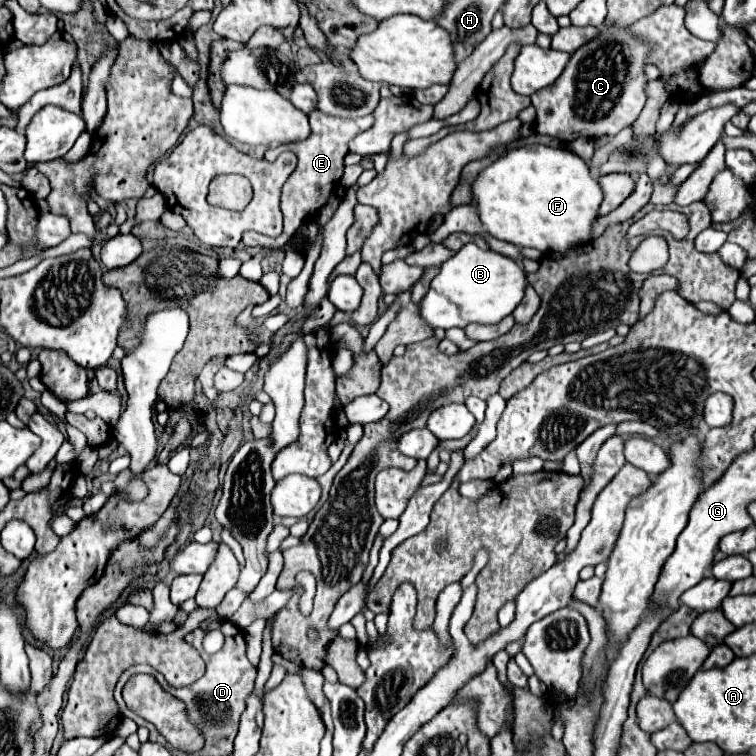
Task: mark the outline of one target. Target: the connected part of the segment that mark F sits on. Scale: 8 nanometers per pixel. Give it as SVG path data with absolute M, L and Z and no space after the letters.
M527 145L511 149L505 157L497 159L473 181L473 199L479 205L479 219L485 225L487 233L495 239L513 243L517 247L533 247L537 251L563 253L575 245L587 243L591 239L593 223L599 217L599 205L603 201L603 191L597 179L591 177L587 163L567 151L553 149L545 145Z

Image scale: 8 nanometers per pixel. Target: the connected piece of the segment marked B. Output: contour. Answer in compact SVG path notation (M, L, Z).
M467 243L443 263L437 277L431 281L429 293L421 301L419 313L429 327L441 329L465 329L471 323L495 325L515 311L525 295L525 287L525 271L513 259L495 251L483 251L475 243Z

